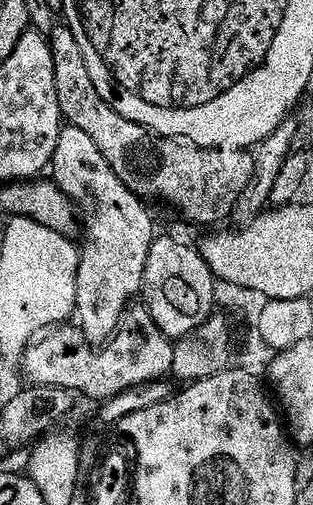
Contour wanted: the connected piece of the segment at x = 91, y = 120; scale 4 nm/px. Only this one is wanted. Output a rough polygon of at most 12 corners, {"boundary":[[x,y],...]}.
{"boundary":[[53,29],[63,121],[132,194],[192,222],[228,222],[251,149],[209,150],[126,120]]}

